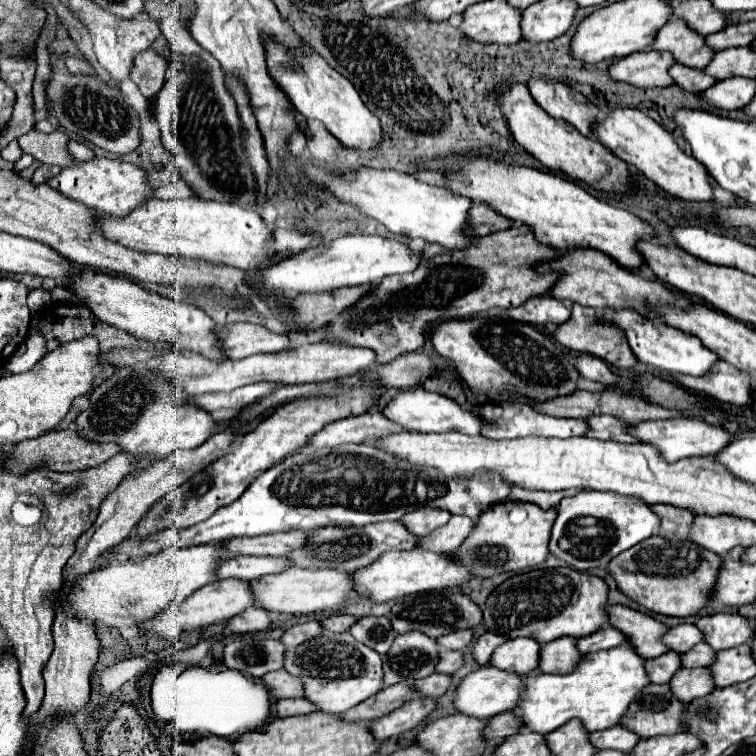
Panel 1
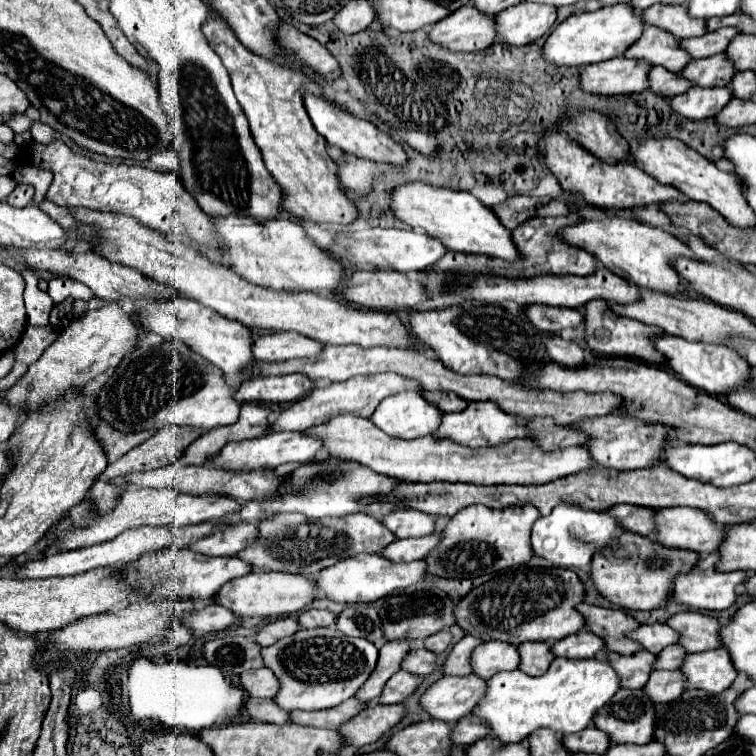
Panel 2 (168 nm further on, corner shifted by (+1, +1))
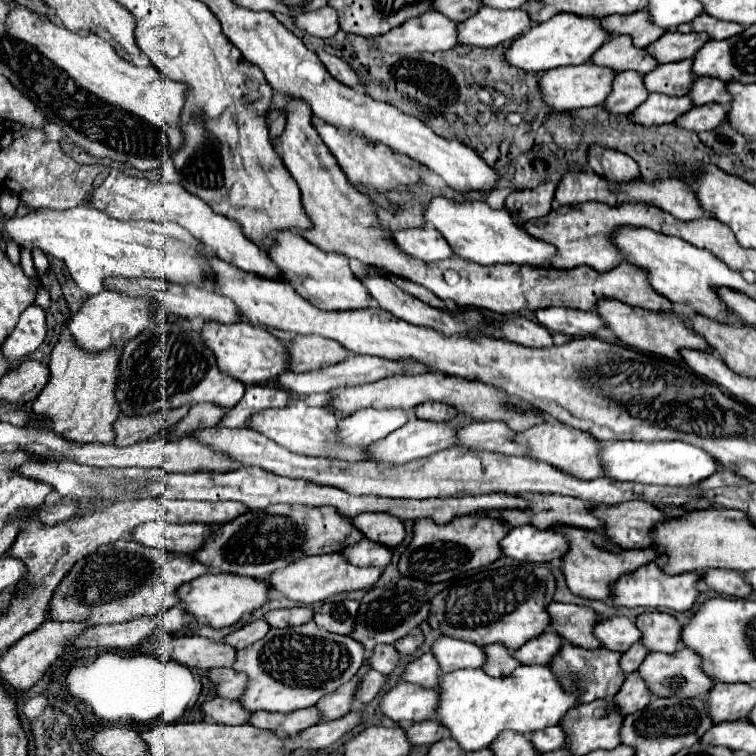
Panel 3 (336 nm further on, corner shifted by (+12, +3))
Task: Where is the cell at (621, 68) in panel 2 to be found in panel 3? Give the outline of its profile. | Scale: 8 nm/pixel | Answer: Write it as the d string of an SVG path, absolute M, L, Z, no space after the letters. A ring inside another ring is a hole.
M584 62L584 64L578 64L578 66L554 68L552 72L546 72L540 78L540 88L542 88L544 102L548 106L552 106L554 110L576 110L576 108L604 104L604 100L612 92L614 78L616 78L616 72L612 68L596 66L594 62Z

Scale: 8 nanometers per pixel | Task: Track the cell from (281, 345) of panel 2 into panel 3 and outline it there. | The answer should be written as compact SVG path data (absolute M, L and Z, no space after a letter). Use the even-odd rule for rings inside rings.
M292 336L286 342L292 372L308 372L308 368L320 368L320 364L336 364L348 356L340 344L322 336Z

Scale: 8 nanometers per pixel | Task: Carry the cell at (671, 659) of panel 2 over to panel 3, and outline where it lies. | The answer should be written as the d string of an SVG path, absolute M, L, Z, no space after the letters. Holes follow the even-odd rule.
M632 644L632 648L622 654L622 668L624 668L624 672L626 672L626 674L634 672L634 670L644 662L644 658L646 658L648 654L650 654L650 650L648 650L646 646L642 646L642 644Z

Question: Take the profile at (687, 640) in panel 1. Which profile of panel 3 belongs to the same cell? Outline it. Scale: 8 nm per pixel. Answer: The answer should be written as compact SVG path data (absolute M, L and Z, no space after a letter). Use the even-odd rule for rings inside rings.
M608 618L600 624L596 624L594 628L594 636L602 640L602 646L618 650L618 652L626 652L632 644L642 640L640 630L636 628L636 624L630 618Z

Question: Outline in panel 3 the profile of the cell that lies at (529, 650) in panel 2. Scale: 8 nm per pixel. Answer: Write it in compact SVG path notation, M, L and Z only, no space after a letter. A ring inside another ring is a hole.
M488 644L488 648L484 648L488 652L488 664L484 664L484 672L488 672L488 676L510 676L518 666L522 666L522 662L518 662L514 658L514 650L504 648L502 644Z

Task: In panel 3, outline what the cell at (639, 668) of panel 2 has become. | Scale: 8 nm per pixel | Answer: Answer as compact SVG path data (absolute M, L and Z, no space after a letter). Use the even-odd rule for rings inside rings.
M564 644L564 648L560 650L560 656L556 656L556 664L550 664L552 668L556 668L556 672L560 672L560 676L568 676L568 672L576 672L576 676L580 676L580 688L584 688L584 696L580 696L580 702L592 702L596 698L608 698L608 696L616 696L616 692L622 688L626 674L620 668L620 652L608 650L608 648L598 648L598 650L584 650L580 646L572 646L572 644Z

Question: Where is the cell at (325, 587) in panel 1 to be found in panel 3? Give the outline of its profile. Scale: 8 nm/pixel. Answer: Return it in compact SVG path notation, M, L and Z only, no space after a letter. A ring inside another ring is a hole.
M208 572L180 588L180 598L186 610L194 618L204 618L212 628L224 628L236 624L244 614L252 614L270 600L272 586L266 580L256 580L250 576L230 574L230 572Z

